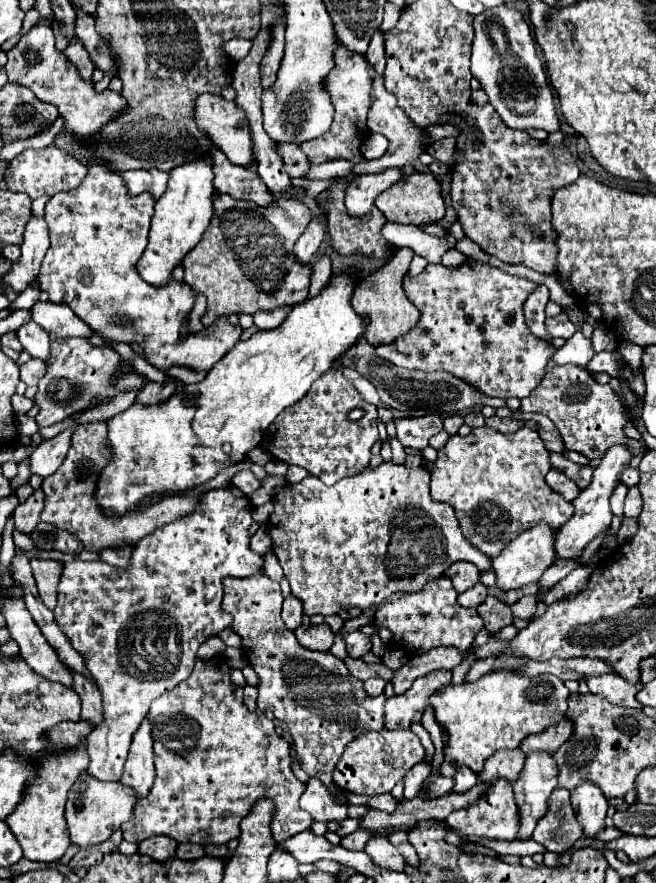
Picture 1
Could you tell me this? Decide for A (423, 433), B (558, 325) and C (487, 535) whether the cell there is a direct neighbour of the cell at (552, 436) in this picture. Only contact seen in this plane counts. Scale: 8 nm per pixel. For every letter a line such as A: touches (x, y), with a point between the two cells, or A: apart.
A: apart
B: apart
C: touches (541, 439)

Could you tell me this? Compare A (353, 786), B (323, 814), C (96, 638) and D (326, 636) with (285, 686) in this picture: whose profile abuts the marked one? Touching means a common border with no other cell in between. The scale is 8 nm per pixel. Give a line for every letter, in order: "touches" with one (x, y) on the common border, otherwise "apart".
A: touches (344, 751)
B: touches (328, 790)
C: touches (226, 611)
D: touches (307, 648)

